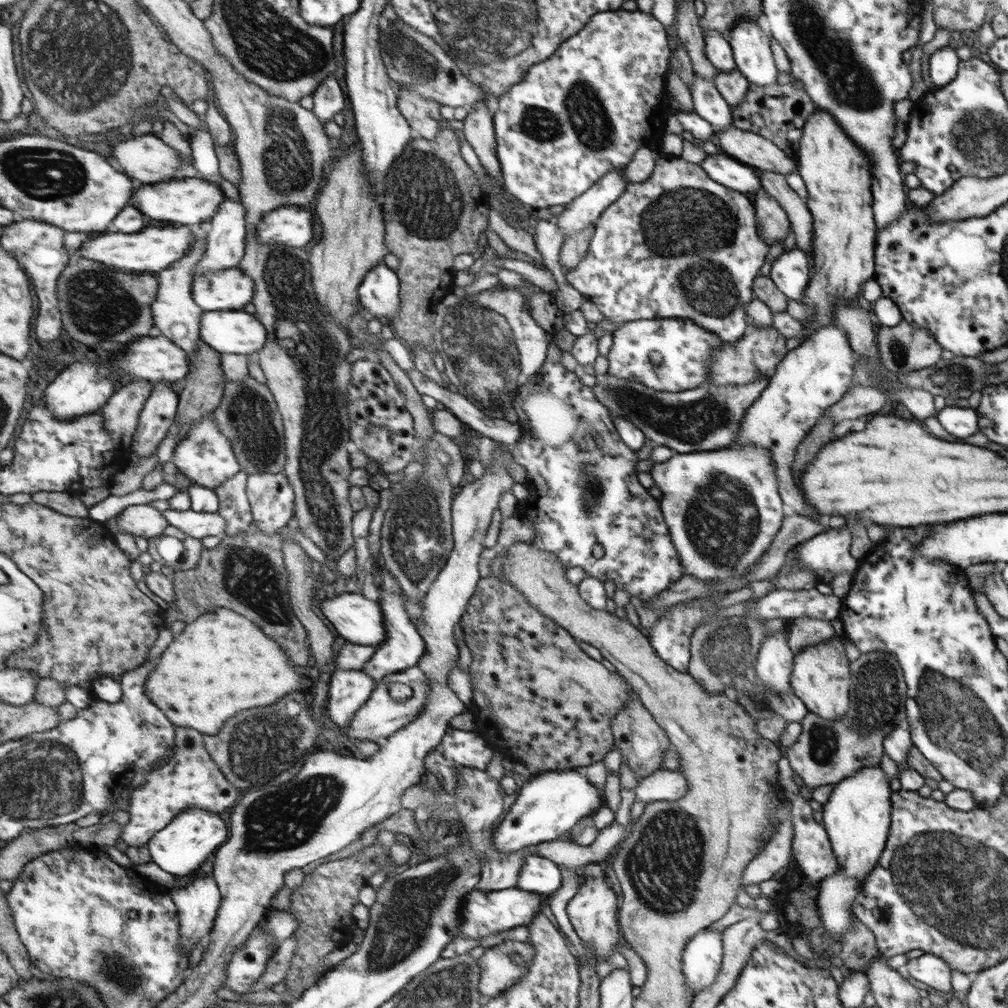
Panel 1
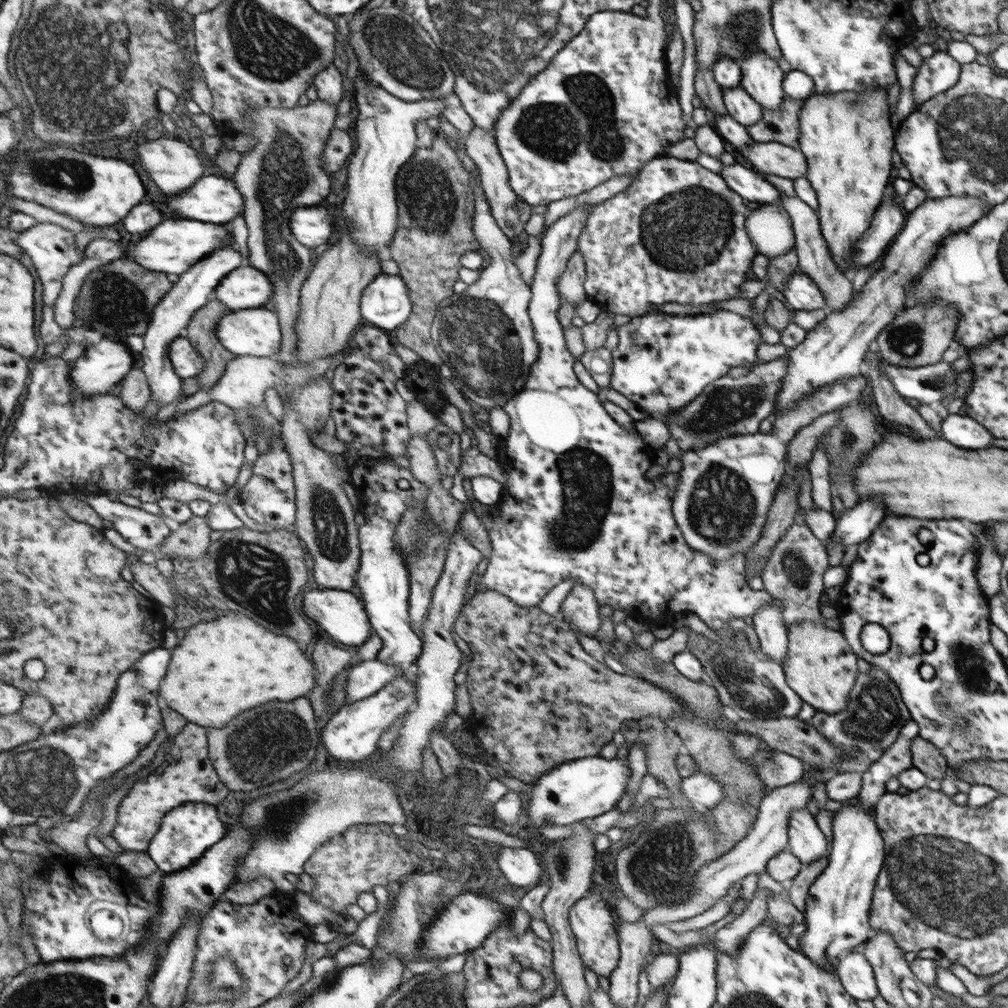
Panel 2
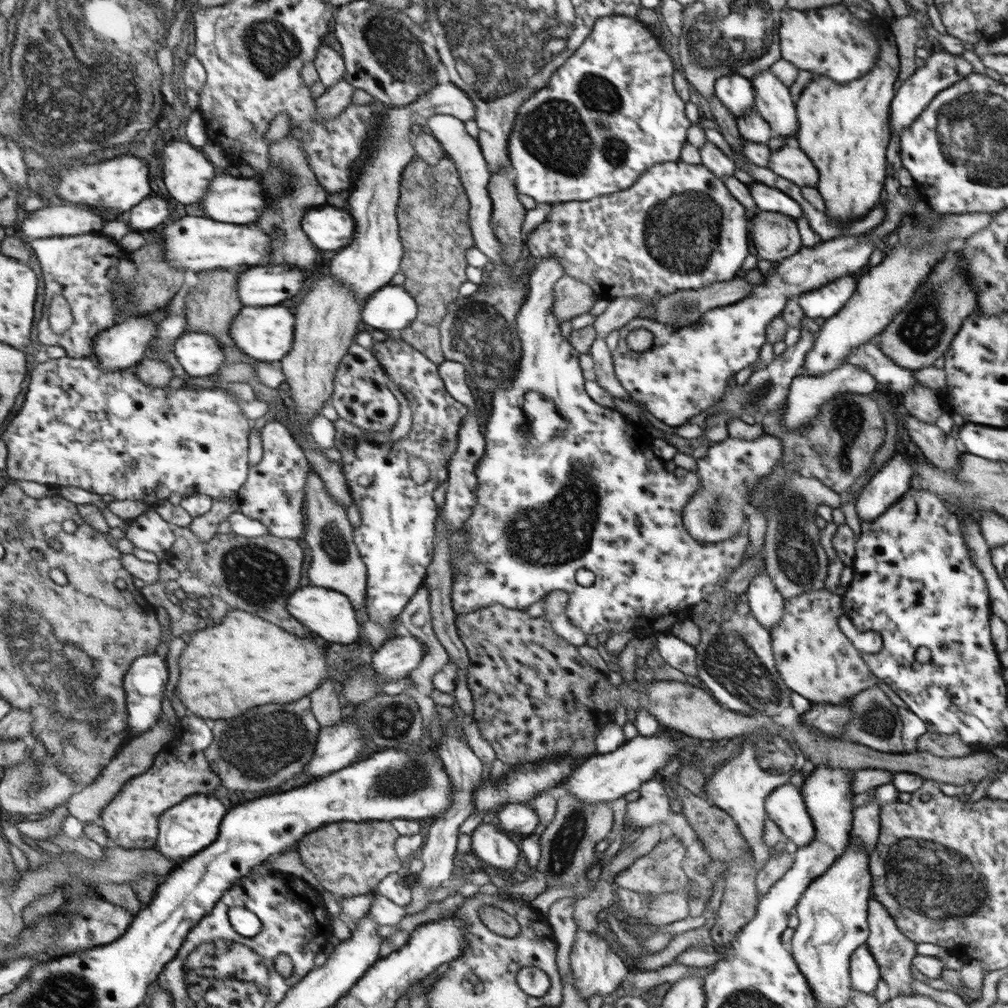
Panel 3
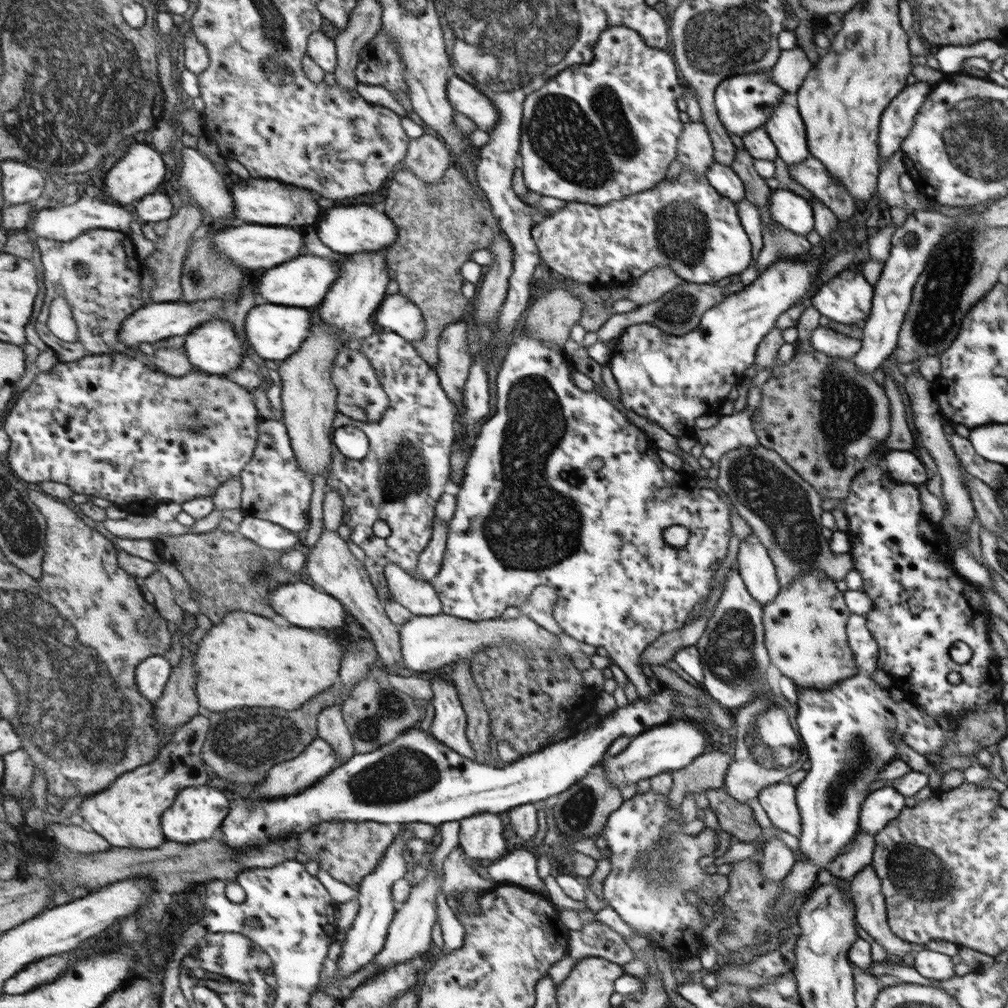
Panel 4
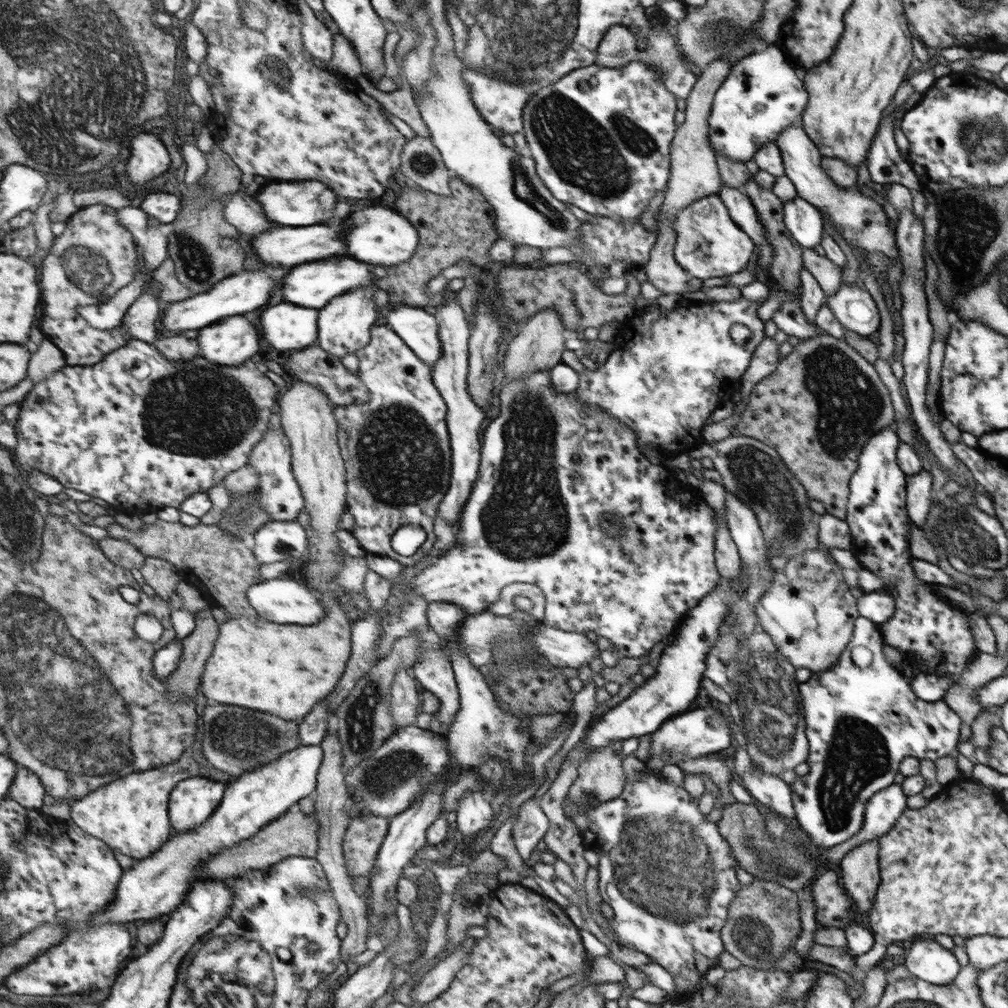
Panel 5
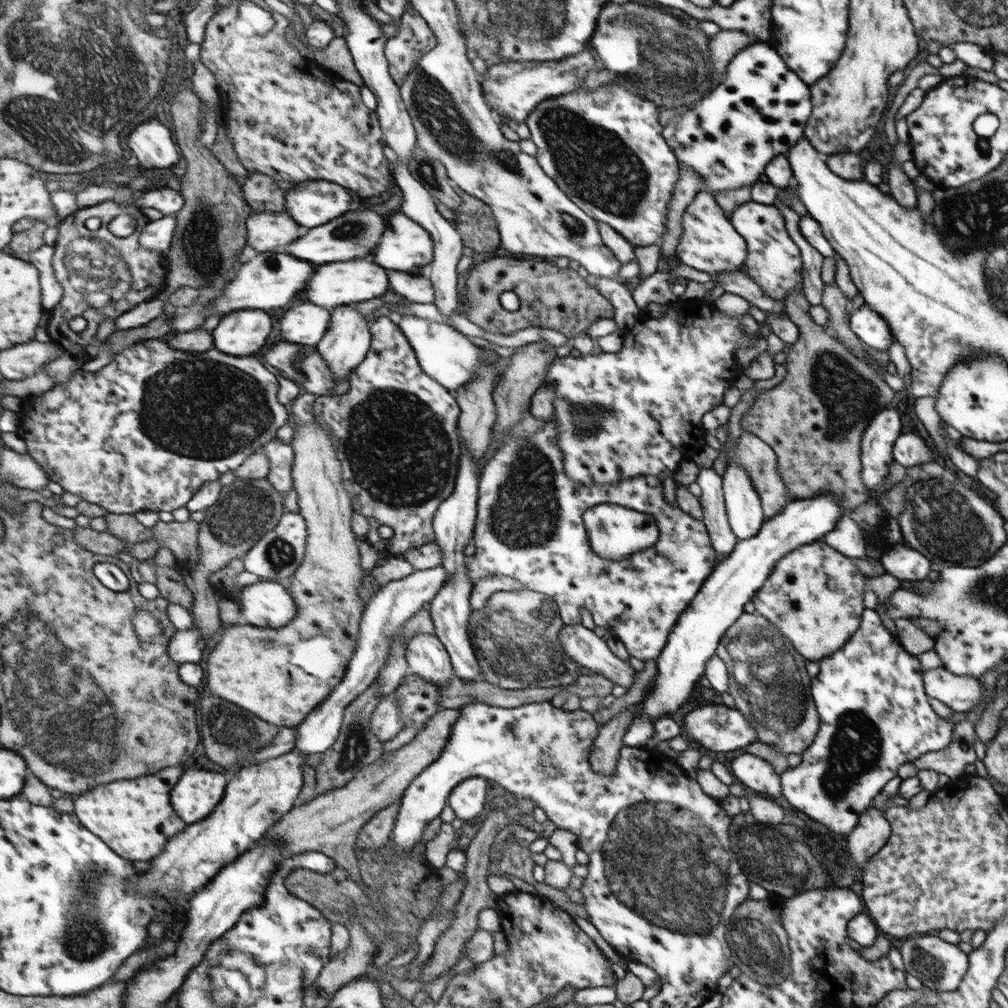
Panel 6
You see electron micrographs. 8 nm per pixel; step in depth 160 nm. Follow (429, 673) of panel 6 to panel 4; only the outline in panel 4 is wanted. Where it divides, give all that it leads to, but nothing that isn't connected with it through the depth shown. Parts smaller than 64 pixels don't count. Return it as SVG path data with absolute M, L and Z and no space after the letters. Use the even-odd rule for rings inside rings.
M435 676L431 679L435 699L432 701L435 718L430 731L442 744L448 745L462 757L475 760L475 754L466 734L467 716L463 709L457 688L448 677Z

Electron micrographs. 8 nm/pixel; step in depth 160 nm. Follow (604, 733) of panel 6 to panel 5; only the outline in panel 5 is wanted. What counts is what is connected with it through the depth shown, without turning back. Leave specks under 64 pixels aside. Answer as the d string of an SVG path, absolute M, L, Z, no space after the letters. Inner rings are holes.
M615 740L604 748L593 750L580 764L578 768L578 778L570 787L566 800L568 800L569 812L566 812L568 818L572 818L578 813L583 813L602 802L620 798L624 786L628 784L622 770L622 760L625 757L621 753L622 741Z

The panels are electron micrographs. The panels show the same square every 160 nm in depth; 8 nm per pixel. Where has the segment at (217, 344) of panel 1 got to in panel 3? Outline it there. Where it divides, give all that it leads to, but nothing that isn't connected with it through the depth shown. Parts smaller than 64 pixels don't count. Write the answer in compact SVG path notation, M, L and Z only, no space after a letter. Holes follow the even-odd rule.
M277 305L274 307L245 306L234 321L232 335L238 343L238 348L254 359L276 363L284 361L293 352L297 340L297 320L295 310L286 306Z

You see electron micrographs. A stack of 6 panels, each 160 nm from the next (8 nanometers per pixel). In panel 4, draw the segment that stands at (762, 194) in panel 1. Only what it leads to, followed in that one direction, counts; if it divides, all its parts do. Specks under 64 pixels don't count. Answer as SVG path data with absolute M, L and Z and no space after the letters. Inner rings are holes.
M775 221L773 228L762 226L763 247L755 260L756 270L761 273L767 266L782 256L788 258L809 258L813 256L815 248L808 242L805 236L794 234L791 230L783 228Z

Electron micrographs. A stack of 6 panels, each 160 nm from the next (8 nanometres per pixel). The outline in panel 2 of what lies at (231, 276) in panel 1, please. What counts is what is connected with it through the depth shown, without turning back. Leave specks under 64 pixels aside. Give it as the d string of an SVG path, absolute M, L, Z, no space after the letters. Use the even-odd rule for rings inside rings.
M246 264L231 272L218 287L215 299L230 312L263 308L274 297L274 281L262 269Z

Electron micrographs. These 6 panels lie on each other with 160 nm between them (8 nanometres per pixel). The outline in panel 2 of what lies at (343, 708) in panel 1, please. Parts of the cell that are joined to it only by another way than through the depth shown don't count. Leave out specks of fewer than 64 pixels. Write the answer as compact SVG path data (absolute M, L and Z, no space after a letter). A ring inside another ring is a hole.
M378 658L373 661L361 661L352 667L346 688L346 705L370 698L378 694L390 681L404 673L402 668L388 664Z

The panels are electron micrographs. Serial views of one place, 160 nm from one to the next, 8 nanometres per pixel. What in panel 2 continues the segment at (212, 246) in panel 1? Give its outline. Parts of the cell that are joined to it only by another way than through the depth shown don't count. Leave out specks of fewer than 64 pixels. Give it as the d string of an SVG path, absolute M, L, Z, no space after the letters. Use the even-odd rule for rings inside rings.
M231 234L231 242L227 244L217 254L210 258L201 260L197 266L192 267L186 274L182 274L180 280L175 284L174 289L162 300L154 316L153 324L149 332L144 336L145 350L143 358L145 362L144 370L148 375L152 385L153 398L157 400L158 406L172 404L180 398L182 394L183 378L174 368L174 362L170 358L170 347L177 338L188 335L190 324L193 322L194 315L205 308L213 299L215 299L218 287L222 285L223 280L231 273L247 263L244 262L244 256L240 254L237 244Z

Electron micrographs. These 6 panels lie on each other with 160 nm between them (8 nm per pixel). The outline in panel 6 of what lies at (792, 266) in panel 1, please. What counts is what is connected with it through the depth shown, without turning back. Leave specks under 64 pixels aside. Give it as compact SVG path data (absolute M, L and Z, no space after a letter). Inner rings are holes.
M863 304L849 317L850 330L856 334L864 344L877 351L888 351L893 343L888 323L872 311L872 308Z

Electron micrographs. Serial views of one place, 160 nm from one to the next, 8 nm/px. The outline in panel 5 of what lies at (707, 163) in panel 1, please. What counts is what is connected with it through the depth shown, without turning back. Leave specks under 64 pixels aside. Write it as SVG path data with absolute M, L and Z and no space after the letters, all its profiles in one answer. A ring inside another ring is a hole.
M797 196L785 201L784 212L787 228L803 247L814 249L821 244L823 218L813 204Z

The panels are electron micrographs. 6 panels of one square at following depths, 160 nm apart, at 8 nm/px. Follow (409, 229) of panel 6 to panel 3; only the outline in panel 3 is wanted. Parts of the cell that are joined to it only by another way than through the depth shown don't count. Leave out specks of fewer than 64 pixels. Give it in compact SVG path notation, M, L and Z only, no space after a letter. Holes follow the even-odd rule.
M326 206L306 216L306 232L320 250L338 250L357 238L357 218L349 208Z

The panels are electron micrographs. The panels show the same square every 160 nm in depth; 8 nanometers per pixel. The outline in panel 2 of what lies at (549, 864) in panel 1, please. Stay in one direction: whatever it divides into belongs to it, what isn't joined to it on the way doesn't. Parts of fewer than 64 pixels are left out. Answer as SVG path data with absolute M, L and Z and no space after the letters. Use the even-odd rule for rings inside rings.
M500 847L497 854L498 868L506 880L515 887L530 889L542 880L542 868L534 852L525 848Z

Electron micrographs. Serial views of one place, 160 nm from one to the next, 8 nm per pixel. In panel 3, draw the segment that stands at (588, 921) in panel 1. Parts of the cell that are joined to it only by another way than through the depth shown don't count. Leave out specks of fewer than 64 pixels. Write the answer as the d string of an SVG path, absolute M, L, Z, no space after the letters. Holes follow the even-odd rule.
M578 928L569 956L575 986L579 990L579 995L586 1001L595 994L599 994L605 1000L606 996L612 994L618 988L618 984L628 976L628 966L624 964L624 960L613 951L607 940L598 936L595 931Z

